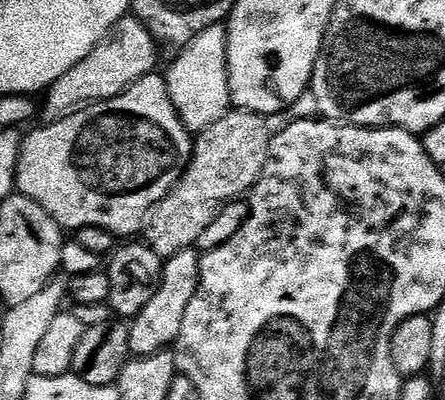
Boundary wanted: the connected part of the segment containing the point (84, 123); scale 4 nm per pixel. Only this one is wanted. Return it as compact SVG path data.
M161 73L145 74L123 94L88 107L68 120L46 122L22 139L18 161L17 193L40 204L66 232L104 228L108 233L134 234L146 225L150 210L182 179L194 154L195 139L172 104L168 84Z

